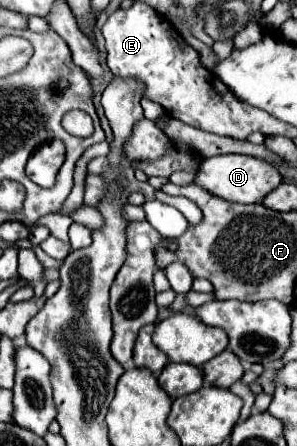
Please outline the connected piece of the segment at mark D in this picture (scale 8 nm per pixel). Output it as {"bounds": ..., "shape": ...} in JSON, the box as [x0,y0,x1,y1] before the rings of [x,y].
{"bounds":[195,155,281,203],"shape":[[[215,155],[203,159],[201,167],[197,169],[195,183],[211,195],[231,203],[261,203],[263,197],[281,183],[281,175],[271,163],[259,161],[249,155]]]}

